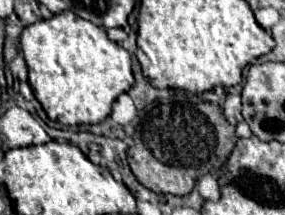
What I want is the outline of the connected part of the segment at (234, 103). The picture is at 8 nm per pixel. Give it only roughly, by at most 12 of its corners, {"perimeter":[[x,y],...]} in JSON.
{"perimeter":[[228,95],[224,101],[226,119],[236,125],[242,121],[240,97]]}

